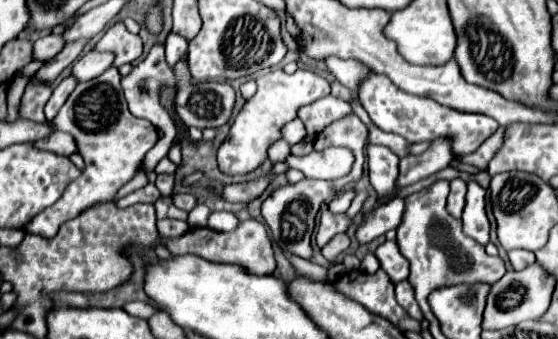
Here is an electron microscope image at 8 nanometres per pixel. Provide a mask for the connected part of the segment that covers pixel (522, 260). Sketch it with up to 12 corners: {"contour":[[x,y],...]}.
{"contour":[[512,250],[508,258],[516,270],[536,262],[534,252]]}

